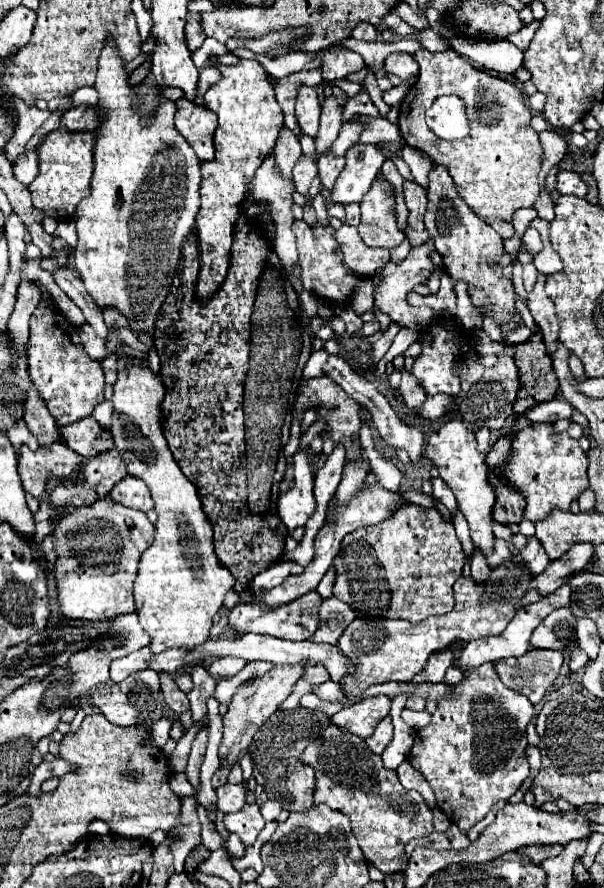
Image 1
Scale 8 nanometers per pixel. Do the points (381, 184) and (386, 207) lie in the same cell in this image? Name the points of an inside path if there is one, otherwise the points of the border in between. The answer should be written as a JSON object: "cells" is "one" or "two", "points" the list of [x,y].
{"cells":"one","points":[[376,199]]}

